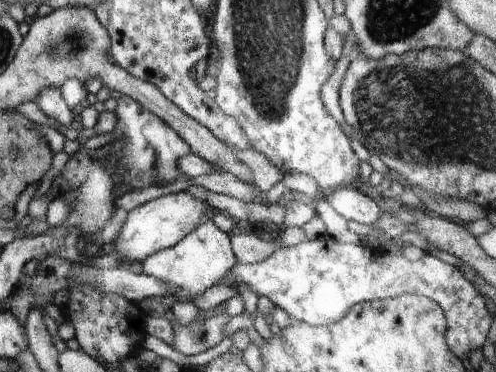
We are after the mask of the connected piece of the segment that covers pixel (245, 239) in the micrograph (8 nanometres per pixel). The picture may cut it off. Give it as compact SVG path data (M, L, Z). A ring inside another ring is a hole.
M258 232L250 235L231 235L231 246L238 264L254 264L268 259L278 247L282 247L280 238L276 241L258 239Z

